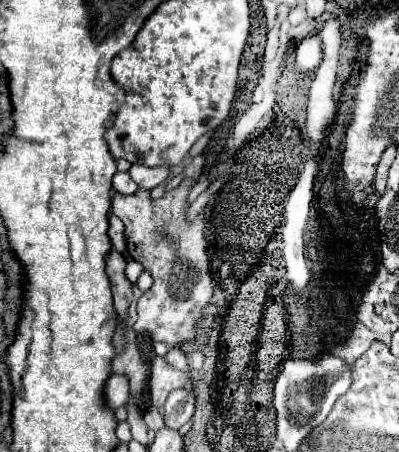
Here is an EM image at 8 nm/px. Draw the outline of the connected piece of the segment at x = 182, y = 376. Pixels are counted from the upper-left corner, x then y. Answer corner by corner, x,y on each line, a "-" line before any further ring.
154,357
150,373
150,399
154,407
162,407
170,391
186,387
188,383
190,377
184,371
172,367
164,357

